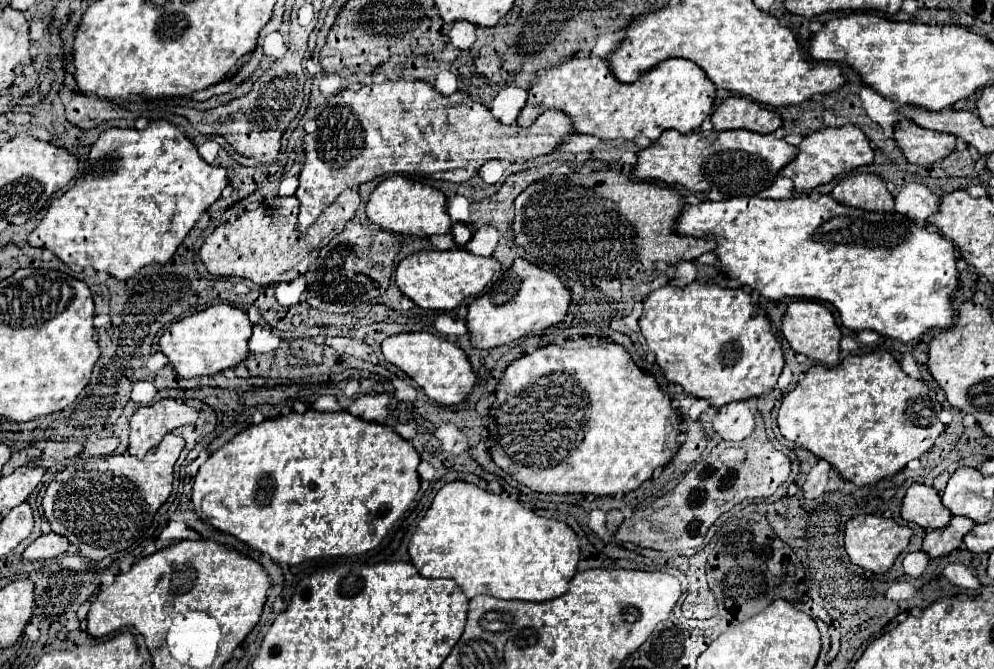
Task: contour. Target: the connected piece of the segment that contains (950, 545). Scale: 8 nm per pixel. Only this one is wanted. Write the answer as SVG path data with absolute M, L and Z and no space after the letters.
M954 516L950 520L948 526L932 530L924 536L924 544L922 550L930 556L930 558L940 558L950 554L952 550L956 550L964 538L964 534L968 534L972 530L974 522L966 516Z

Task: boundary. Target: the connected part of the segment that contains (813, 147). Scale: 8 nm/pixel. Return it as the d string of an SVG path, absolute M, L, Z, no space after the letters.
M846 124L842 128L822 128L822 130L810 132L802 138L802 142L798 144L796 158L780 170L780 176L790 178L794 182L796 192L806 192L806 190L816 188L818 184L830 182L838 174L844 174L858 166L870 164L872 160L874 160L874 150L870 148L868 138L864 136L864 132L858 126Z

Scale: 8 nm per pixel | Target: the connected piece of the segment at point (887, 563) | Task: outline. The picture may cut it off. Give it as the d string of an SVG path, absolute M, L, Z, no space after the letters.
M860 514L846 522L846 534L844 534L844 548L850 560L870 572L886 572L898 558L898 554L908 546L912 536L912 530L908 526L896 524L892 518L882 518L874 514Z

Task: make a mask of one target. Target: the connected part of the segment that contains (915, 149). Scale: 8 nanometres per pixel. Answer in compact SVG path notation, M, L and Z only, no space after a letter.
M902 118L894 126L894 140L912 164L934 164L950 156L954 152L950 150L950 138L952 134L920 128L908 118Z

